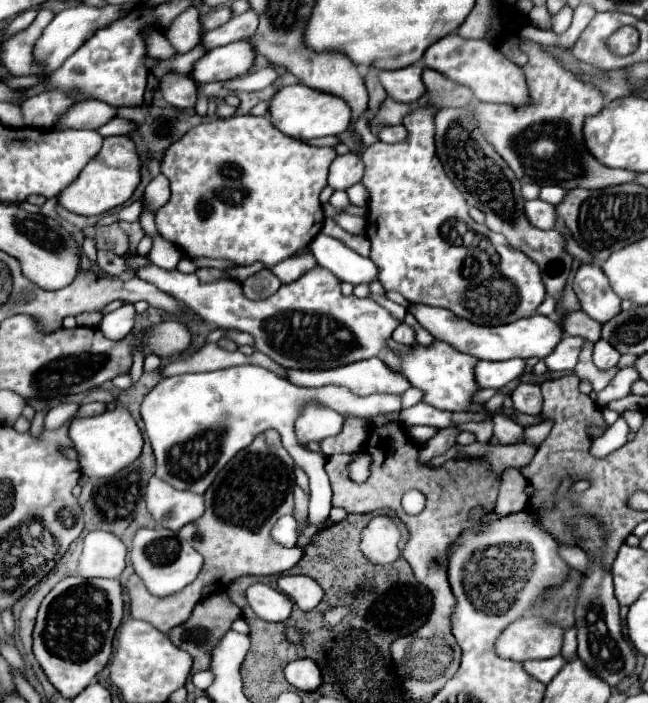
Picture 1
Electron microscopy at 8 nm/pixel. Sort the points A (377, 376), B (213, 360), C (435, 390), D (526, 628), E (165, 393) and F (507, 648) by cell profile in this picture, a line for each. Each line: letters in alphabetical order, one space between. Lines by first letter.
A
B
C
D F
E

